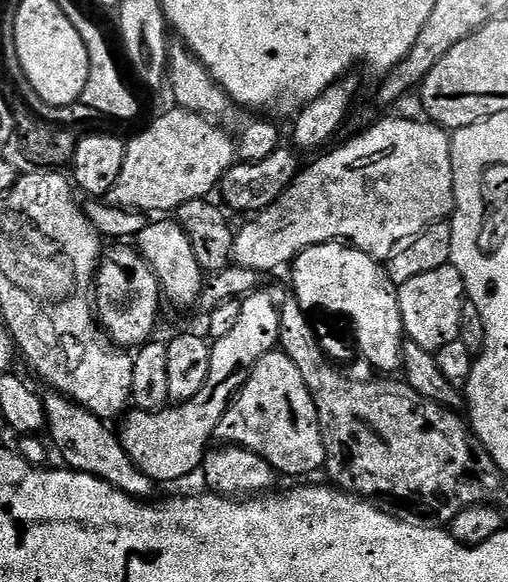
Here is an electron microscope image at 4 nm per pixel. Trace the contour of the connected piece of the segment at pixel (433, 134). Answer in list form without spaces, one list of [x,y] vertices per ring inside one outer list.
[[[385,118],[370,130],[363,131],[358,138],[351,139],[346,146],[325,152],[330,154],[322,153],[322,158],[306,170],[304,167],[297,179],[266,210],[258,210],[242,230],[236,231],[232,261],[248,270],[277,270],[292,264],[308,246],[328,242],[344,242],[367,252],[372,258],[388,260],[402,244],[416,238],[428,226],[448,219],[453,213],[451,138],[442,127],[424,121]]]

